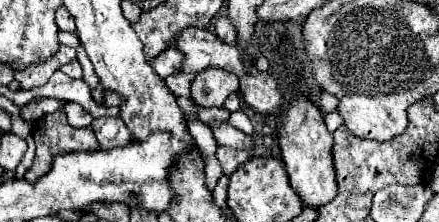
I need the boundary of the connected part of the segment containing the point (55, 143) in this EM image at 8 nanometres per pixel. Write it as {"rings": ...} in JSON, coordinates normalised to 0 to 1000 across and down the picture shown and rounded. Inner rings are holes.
{"rings":[[[137,486],[109,523],[87,532],[73,559],[73,604],[82,640],[82,712],[77,739],[55,784],[59,811],[82,820],[91,784],[109,775],[118,748],[118,712],[146,685],[214,685],[223,676],[223,631],[205,568],[164,577],[150,541],[150,505]]]}

